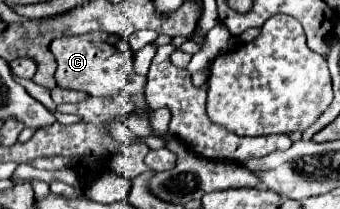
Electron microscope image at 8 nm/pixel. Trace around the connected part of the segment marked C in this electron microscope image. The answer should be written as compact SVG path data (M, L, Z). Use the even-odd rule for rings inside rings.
M95 31L77 37L63 37L51 43L51 53L57 59L55 81L61 89L79 89L93 97L115 97L125 93L125 97L133 97L137 103L137 113L143 117L151 117L153 109L145 103L145 83L143 75L133 71L133 51L129 45L123 45L117 35Z

